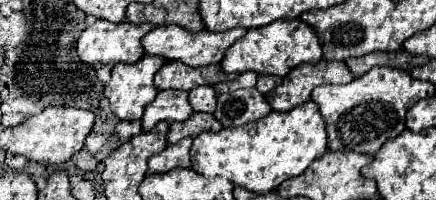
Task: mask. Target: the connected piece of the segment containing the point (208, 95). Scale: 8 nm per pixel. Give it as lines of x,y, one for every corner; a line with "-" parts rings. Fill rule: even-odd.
196,86
190,90
190,104
198,112
214,112
216,108
216,92
212,86

